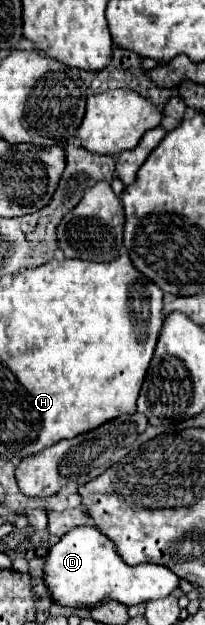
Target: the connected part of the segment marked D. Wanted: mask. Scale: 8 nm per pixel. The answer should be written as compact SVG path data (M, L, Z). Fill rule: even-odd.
M77 526L51 546L45 564L45 584L53 598L63 606L93 608L105 600L117 600L125 606L133 606L169 596L175 588L179 588L179 576L171 568L153 562L129 566L117 554L115 544L105 538L97 526Z

